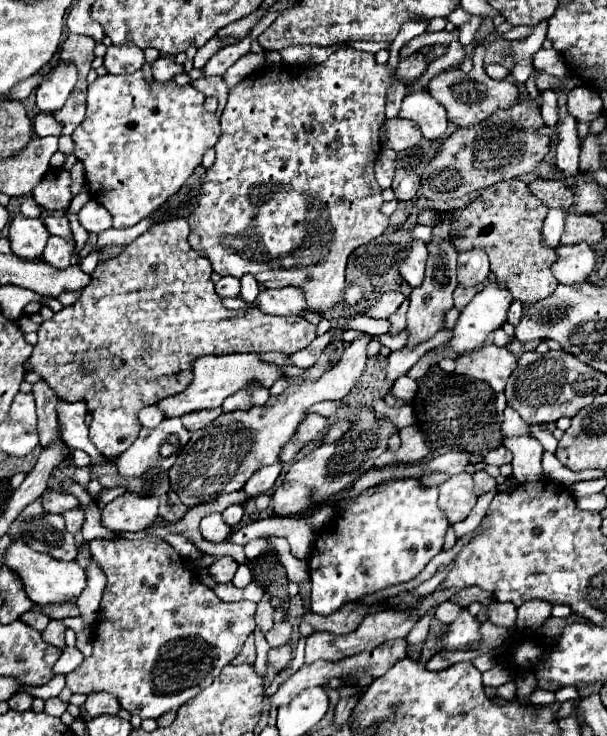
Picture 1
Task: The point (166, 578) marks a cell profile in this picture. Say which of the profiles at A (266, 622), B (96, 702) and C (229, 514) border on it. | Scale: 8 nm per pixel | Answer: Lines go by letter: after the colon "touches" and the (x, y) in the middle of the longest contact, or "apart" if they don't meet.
A: touches (254, 614)
B: touches (108, 693)
C: apart

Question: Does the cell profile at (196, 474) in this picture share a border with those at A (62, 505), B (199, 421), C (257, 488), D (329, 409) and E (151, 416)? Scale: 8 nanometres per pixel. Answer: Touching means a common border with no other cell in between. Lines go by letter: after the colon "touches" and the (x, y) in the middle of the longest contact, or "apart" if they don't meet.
A: apart
B: touches (206, 424)
C: touches (257, 471)
D: touches (323, 401)
E: apart

